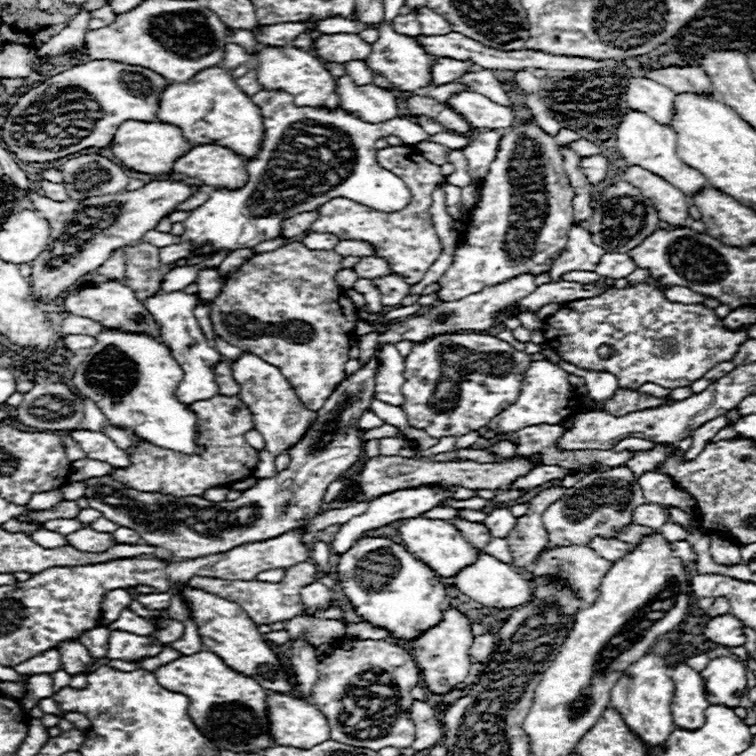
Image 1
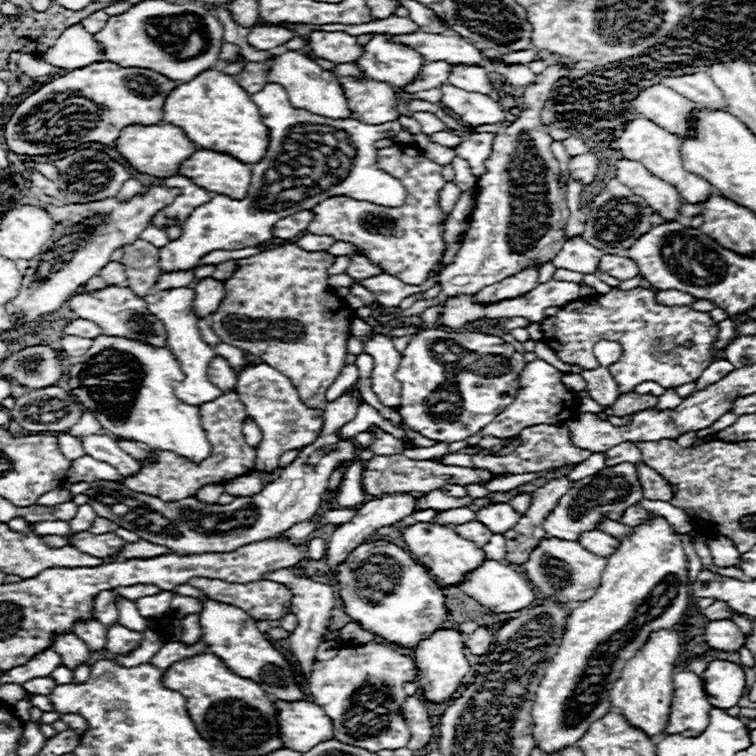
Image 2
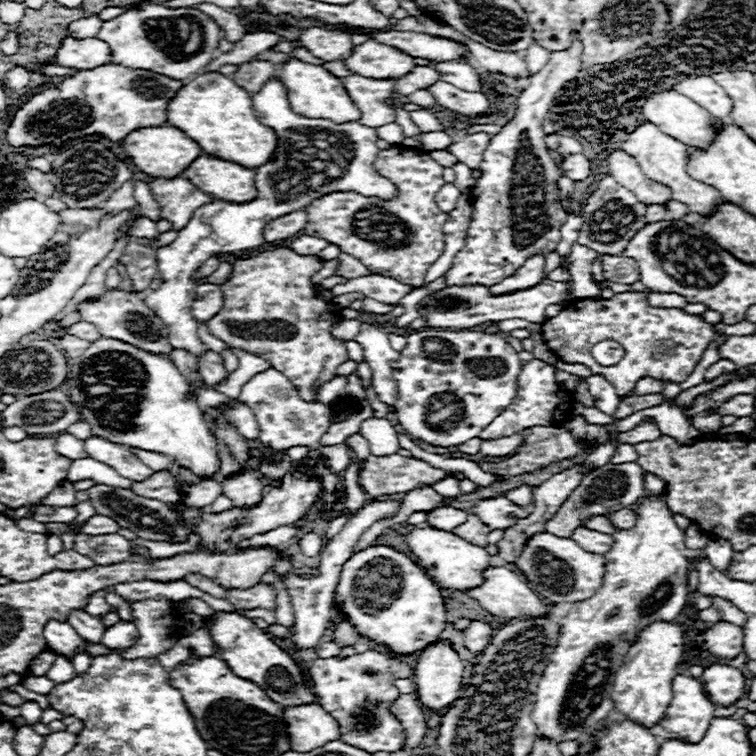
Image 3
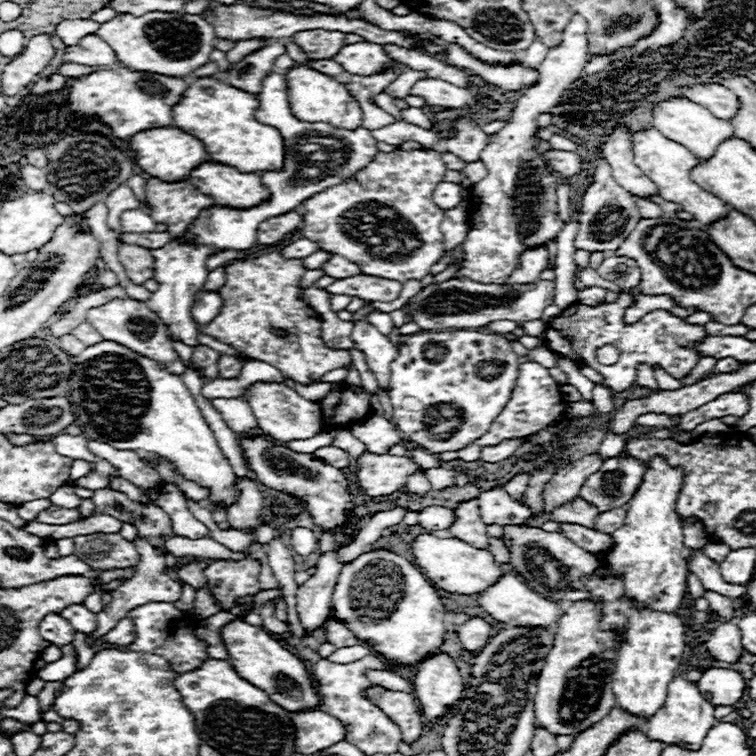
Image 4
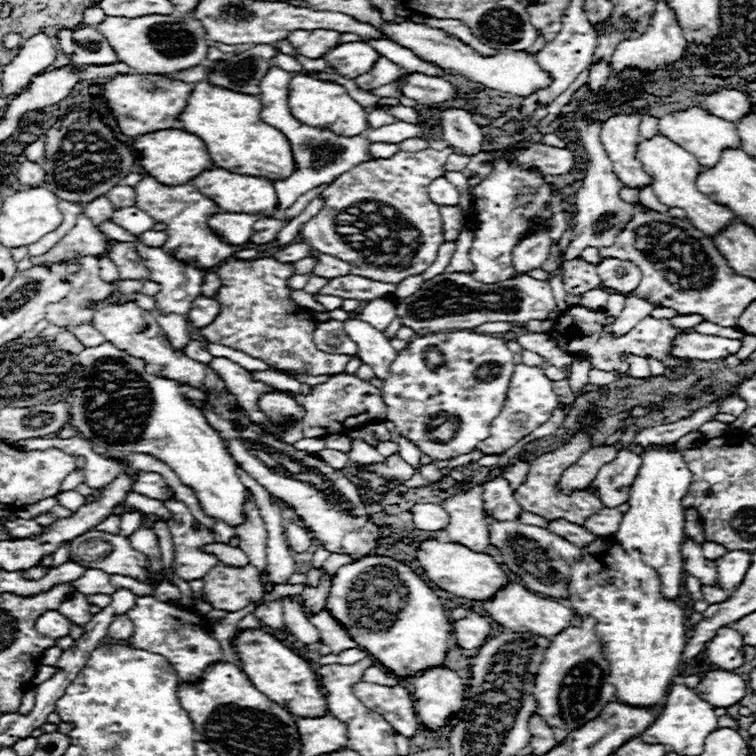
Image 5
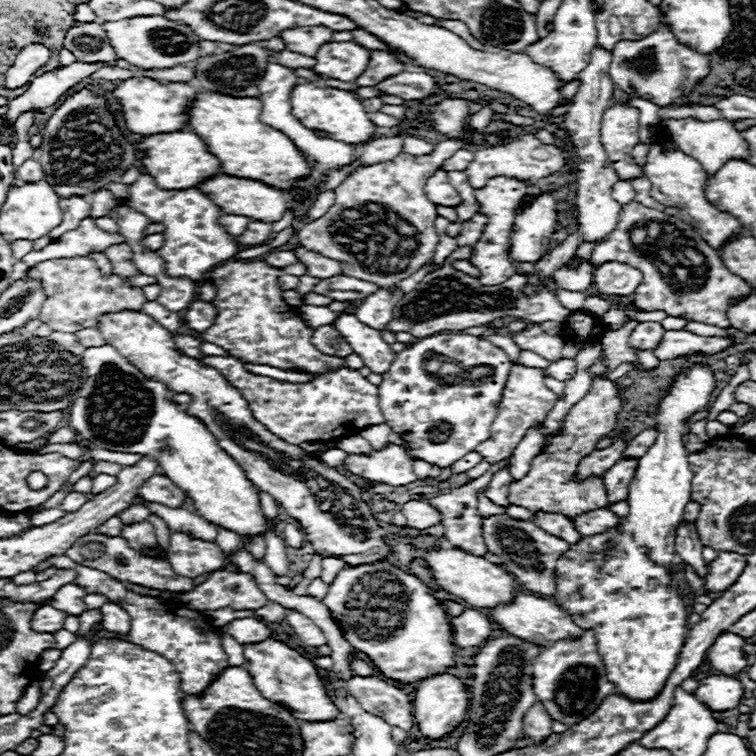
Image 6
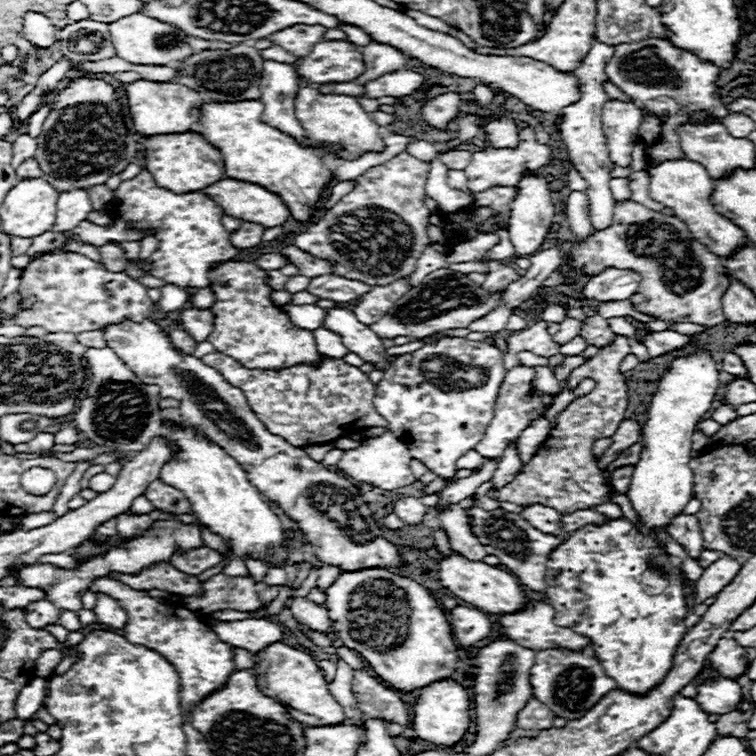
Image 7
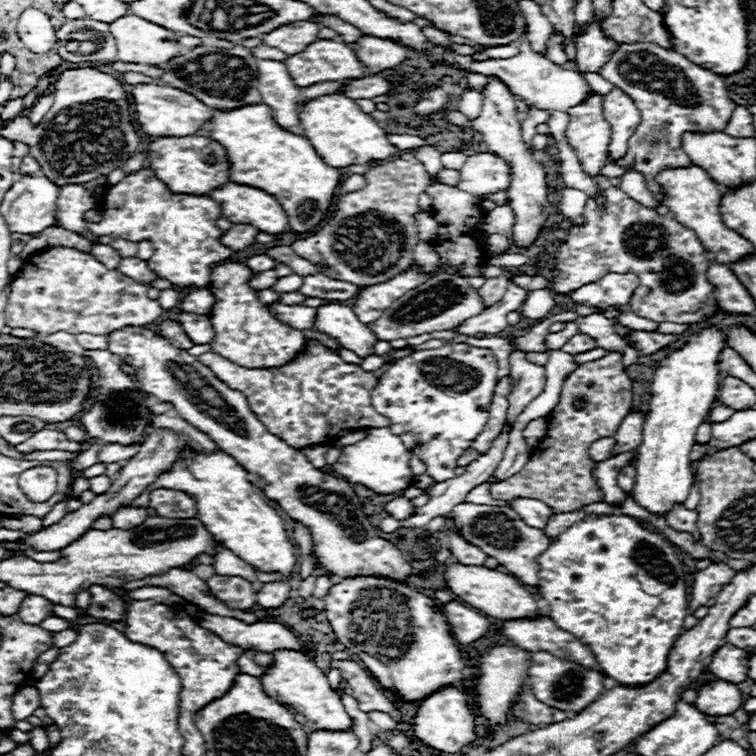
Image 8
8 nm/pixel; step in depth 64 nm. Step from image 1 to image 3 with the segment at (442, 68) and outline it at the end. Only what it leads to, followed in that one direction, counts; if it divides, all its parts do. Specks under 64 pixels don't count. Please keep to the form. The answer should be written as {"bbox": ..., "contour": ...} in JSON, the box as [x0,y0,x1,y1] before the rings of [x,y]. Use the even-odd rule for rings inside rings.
{"bbox":[394,66,440,94],"contour":[[[416,66],[416,70],[412,70],[412,74],[400,78],[396,84],[394,84],[394,92],[398,94],[414,94],[416,90],[424,90],[432,84],[436,84],[440,80],[440,72],[432,66]]]}

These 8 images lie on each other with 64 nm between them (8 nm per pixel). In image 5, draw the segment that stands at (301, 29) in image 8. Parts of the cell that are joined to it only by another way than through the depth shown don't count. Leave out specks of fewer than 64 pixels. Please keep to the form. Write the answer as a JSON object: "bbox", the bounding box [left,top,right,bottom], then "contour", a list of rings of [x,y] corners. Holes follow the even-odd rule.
{"bbox":[288,30,340,58],"contour":[[[294,30],[292,34],[288,34],[288,42],[298,48],[298,52],[302,56],[308,58],[322,58],[324,54],[328,54],[334,46],[338,46],[340,34],[334,30]]]}

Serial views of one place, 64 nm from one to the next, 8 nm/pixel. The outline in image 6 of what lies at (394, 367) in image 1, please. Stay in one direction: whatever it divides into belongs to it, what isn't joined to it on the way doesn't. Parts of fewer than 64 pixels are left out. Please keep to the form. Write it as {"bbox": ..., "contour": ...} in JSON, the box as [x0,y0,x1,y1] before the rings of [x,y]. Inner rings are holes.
{"bbox":[334,314,396,374],"contour":[[[340,314],[340,318],[334,320],[334,326],[374,374],[388,372],[396,352],[384,342],[380,330],[362,324],[354,314]]]}

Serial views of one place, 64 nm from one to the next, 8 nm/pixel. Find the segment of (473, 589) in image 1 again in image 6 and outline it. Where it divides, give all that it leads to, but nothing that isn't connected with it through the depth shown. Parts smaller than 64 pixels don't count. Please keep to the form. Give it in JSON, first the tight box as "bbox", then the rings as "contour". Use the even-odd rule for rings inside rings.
{"bbox":[490,590,582,646],"contour":[[[516,590],[516,596],[512,602],[498,604],[498,606],[490,608],[490,614],[508,634],[524,638],[528,642],[542,644],[542,646],[548,646],[548,644],[544,644],[548,640],[556,642],[556,640],[566,638],[566,636],[580,636],[582,634],[582,628],[576,626],[572,622],[570,614],[566,610],[562,610],[556,602],[552,602],[550,598],[538,598],[534,594],[524,594],[522,590]]]}

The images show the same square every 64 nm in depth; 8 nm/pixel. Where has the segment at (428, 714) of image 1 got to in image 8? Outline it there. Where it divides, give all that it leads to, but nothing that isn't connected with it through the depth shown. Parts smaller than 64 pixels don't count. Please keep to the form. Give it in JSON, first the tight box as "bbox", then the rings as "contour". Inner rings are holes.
{"bbox":[334,660,402,722],"contour":[[[338,660],[334,662],[334,668],[342,672],[342,676],[350,682],[354,690],[354,698],[358,700],[358,706],[362,712],[386,712],[396,722],[402,720],[400,710],[394,706],[396,696],[390,690],[384,690],[376,678],[372,678],[358,662],[354,660]]]}

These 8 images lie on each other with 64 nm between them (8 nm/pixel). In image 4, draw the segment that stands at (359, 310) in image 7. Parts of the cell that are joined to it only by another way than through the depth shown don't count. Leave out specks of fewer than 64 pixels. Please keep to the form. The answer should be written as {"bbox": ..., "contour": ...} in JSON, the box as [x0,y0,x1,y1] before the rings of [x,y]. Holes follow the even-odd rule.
{"bbox":[368,310,394,334],"contour":[[[372,310],[370,314],[368,314],[368,322],[372,322],[382,334],[390,334],[392,332],[392,328],[394,328],[394,324],[392,324],[392,320],[390,320],[390,316],[386,314],[386,312],[376,312],[376,310]]]}

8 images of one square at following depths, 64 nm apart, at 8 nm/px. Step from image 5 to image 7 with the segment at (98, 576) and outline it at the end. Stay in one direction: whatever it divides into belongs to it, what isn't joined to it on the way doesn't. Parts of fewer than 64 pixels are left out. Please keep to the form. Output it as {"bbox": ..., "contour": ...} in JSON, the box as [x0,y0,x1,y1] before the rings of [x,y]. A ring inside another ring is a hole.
{"bbox":[39,553,236,718],"contour":[[[58,553],[58,554],[46,554],[42,556],[39,560],[39,563],[50,563],[59,568],[64,568],[68,570],[74,570],[77,568],[76,560],[69,556],[66,553]],[[108,576],[96,578],[88,590],[116,598],[128,612],[128,628],[124,628],[124,638],[132,644],[140,644],[160,652],[176,668],[176,672],[180,674],[180,700],[186,718],[190,716],[192,702],[200,702],[200,698],[212,694],[212,690],[216,690],[216,686],[222,686],[228,680],[228,674],[236,670],[236,666],[232,664],[230,646],[222,642],[204,622],[196,620],[198,616],[194,612],[162,604],[150,598],[146,592],[132,590]]]}

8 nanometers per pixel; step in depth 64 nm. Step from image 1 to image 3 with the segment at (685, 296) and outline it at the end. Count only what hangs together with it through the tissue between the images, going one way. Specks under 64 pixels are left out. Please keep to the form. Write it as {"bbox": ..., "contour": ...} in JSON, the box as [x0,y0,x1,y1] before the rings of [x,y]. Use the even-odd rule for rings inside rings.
{"bbox":[648,292,688,308],"contour":[[[650,292],[648,302],[650,302],[650,306],[680,306],[680,308],[684,308],[688,304],[688,300],[684,296],[674,294],[674,292]]]}

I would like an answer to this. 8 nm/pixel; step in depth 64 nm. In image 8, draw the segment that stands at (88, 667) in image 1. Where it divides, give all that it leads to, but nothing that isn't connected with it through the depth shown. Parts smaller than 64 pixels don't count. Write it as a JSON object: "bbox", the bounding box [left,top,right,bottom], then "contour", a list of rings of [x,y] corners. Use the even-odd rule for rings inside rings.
{"bbox":[18,594,54,626],"contour":[[[36,594],[28,596],[28,598],[22,602],[18,614],[24,618],[24,622],[36,624],[36,626],[38,626],[44,618],[54,616],[54,612],[52,612],[52,602],[46,600],[46,598],[42,598],[42,596],[36,596]]]}

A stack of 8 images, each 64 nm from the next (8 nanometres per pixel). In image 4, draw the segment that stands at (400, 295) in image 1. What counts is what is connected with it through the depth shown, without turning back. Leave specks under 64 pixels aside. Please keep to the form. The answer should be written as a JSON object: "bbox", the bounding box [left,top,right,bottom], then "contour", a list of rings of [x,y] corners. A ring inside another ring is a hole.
{"bbox":[326,276,402,302],"contour":[[[352,276],[352,278],[340,278],[334,284],[326,288],[330,294],[348,294],[358,296],[362,300],[380,300],[380,302],[392,302],[400,296],[402,284],[388,278],[378,276]]]}

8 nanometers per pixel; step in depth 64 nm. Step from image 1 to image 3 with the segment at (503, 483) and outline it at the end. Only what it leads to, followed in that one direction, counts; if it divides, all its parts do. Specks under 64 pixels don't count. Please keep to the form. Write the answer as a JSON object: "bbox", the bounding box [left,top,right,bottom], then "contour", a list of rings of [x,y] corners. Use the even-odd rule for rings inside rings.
{"bbox":[360,454,466,496],"contour":[[[390,454],[390,456],[368,456],[362,462],[362,472],[360,472],[360,486],[370,494],[370,496],[384,496],[384,494],[406,494],[414,488],[422,486],[434,486],[440,482],[444,476],[454,476],[458,480],[464,480],[466,476],[462,472],[450,472],[442,468],[432,468],[428,462],[416,460],[416,458],[406,458],[400,454]]]}

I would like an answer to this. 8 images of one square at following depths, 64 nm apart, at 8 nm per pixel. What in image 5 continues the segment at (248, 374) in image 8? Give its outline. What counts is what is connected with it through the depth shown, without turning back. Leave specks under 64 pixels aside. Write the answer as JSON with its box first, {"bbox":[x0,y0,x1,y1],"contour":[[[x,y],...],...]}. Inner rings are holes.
{"bbox":[210,358,386,444],"contour":[[[214,358],[210,362],[210,366],[212,366],[212,370],[216,370],[216,374],[220,374],[220,378],[226,382],[226,386],[234,392],[234,396],[240,402],[240,406],[248,412],[250,420],[256,422],[256,424],[264,424],[266,418],[258,410],[256,402],[258,402],[258,394],[260,392],[272,390],[272,388],[266,386],[264,382],[252,380],[248,376],[248,372],[240,364],[236,364],[236,362],[228,360],[228,358]],[[336,374],[328,382],[314,386],[312,394],[296,396],[296,400],[306,406],[308,414],[304,416],[302,424],[296,430],[280,434],[280,440],[284,440],[286,444],[294,444],[300,438],[342,434],[342,432],[348,432],[348,430],[358,428],[362,424],[368,424],[372,420],[384,420],[386,418],[386,406],[380,398],[378,388],[374,388],[372,384],[360,380],[358,376],[350,376],[350,374]],[[346,418],[350,418],[350,422],[344,422]]]}

